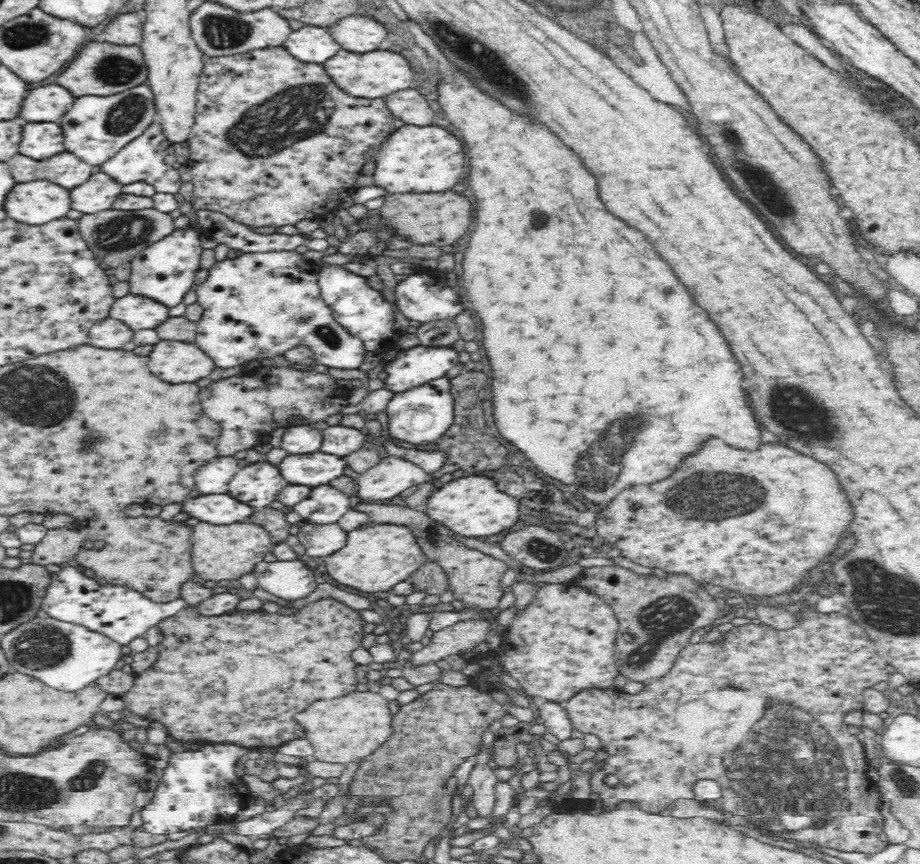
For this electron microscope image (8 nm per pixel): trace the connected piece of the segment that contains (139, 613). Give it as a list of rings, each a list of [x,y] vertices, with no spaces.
[[[68,566],[58,572],[43,598],[41,613],[84,626],[92,632],[107,636],[118,644],[127,645],[135,636],[144,635],[150,627],[167,616],[174,616],[188,607],[187,600],[176,598],[167,603],[158,603],[146,598],[138,591],[124,585],[100,585],[94,578],[86,577],[74,567]]]

